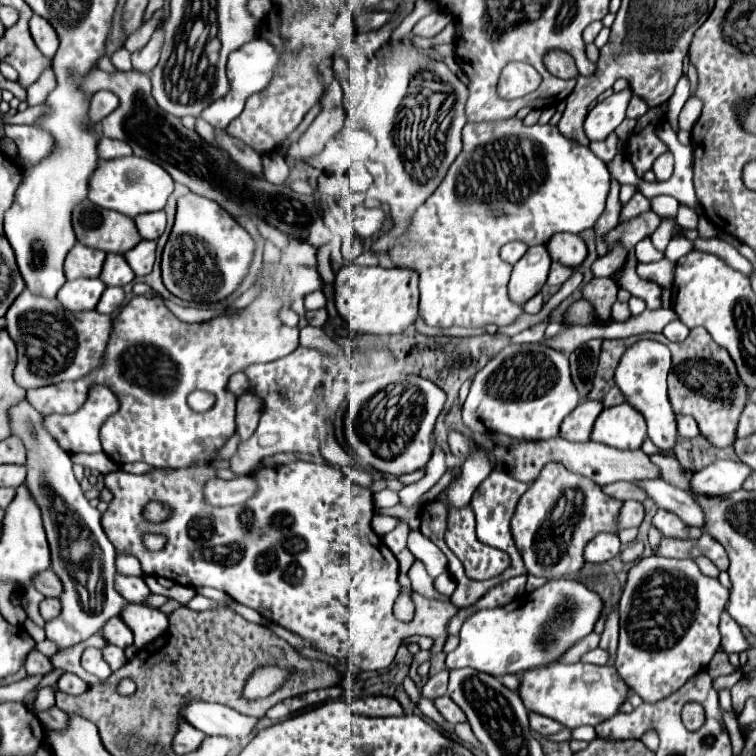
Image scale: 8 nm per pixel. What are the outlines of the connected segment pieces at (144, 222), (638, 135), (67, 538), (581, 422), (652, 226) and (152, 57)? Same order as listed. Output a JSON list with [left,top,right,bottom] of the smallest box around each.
[[134,211,166,239],[624,103,668,179],[10,399,126,649],[560,401,602,443],[606,211,660,249],[132,21,164,75]]

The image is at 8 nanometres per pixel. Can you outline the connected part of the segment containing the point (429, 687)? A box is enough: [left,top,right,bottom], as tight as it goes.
[420,669,448,701]

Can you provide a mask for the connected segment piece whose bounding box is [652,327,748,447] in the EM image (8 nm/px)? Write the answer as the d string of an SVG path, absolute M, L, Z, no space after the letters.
M696 327L682 343L670 343L662 333L652 335L660 343L668 343L672 351L672 371L668 375L668 399L676 415L692 415L702 435L716 447L734 443L738 417L748 401L748 389L740 381L736 367L722 347L718 347L704 327Z

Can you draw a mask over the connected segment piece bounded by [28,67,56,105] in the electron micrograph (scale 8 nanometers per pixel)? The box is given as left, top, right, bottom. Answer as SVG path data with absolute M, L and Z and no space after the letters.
M48 67L48 71L32 87L28 87L28 105L44 103L44 99L52 91L52 87L56 87L56 77L54 77L52 67Z

